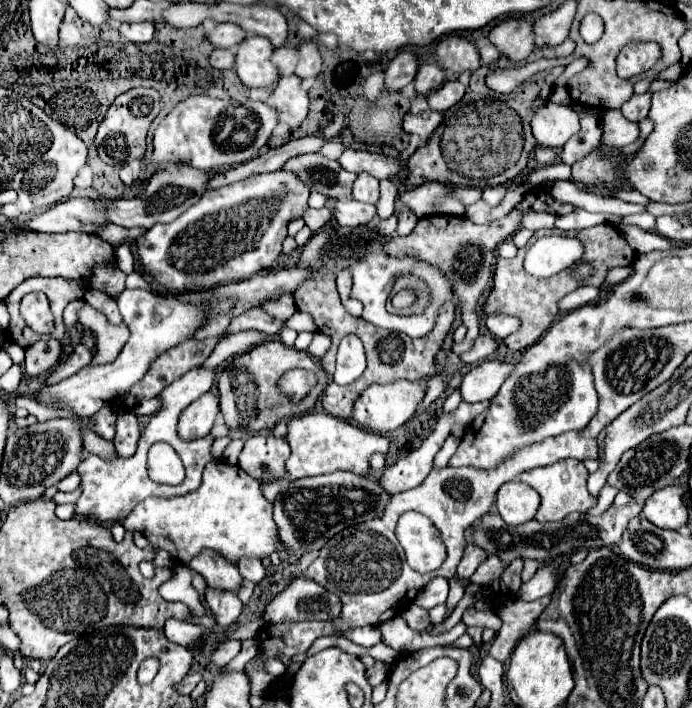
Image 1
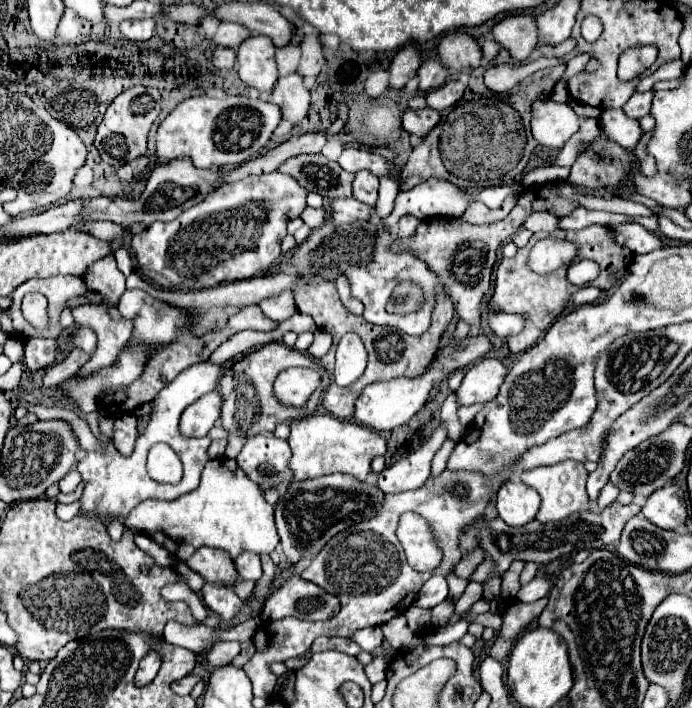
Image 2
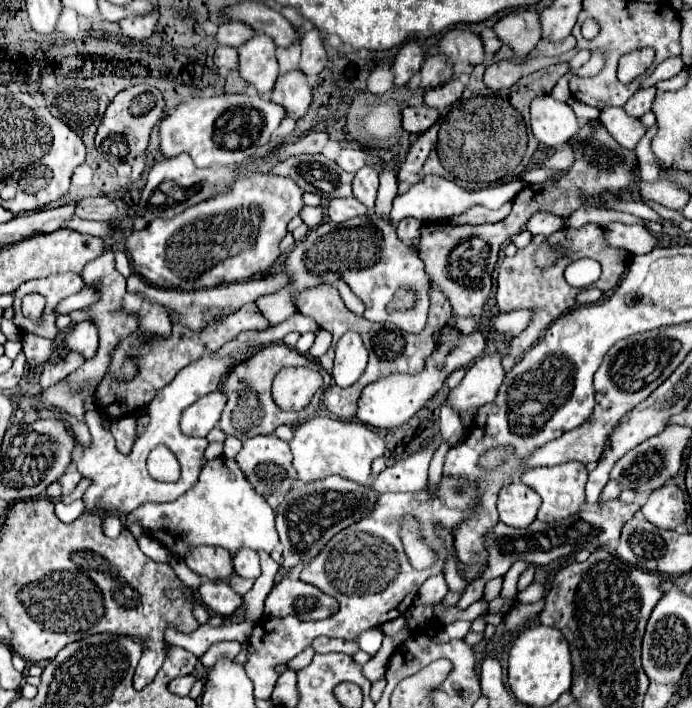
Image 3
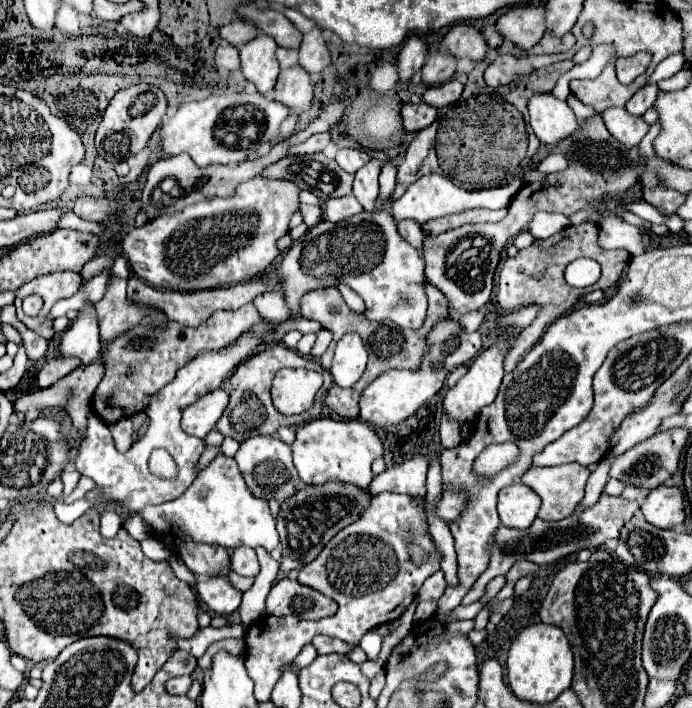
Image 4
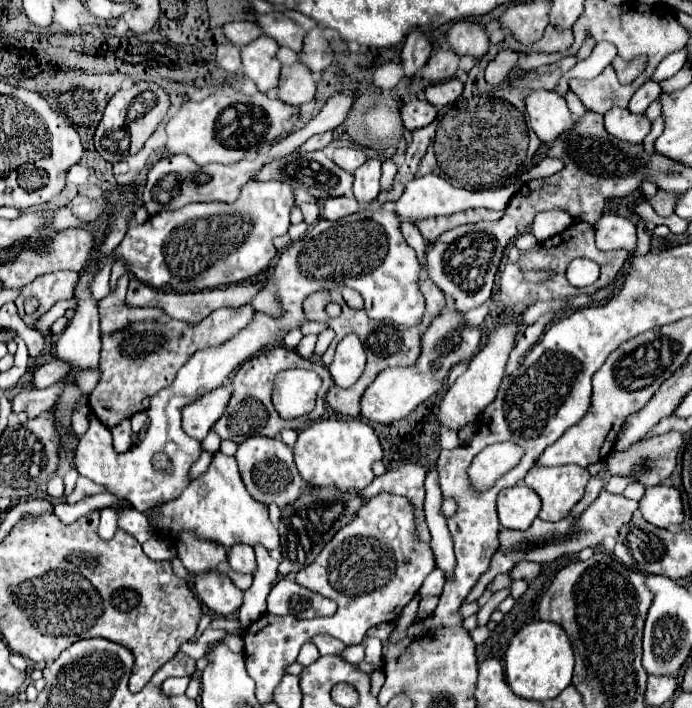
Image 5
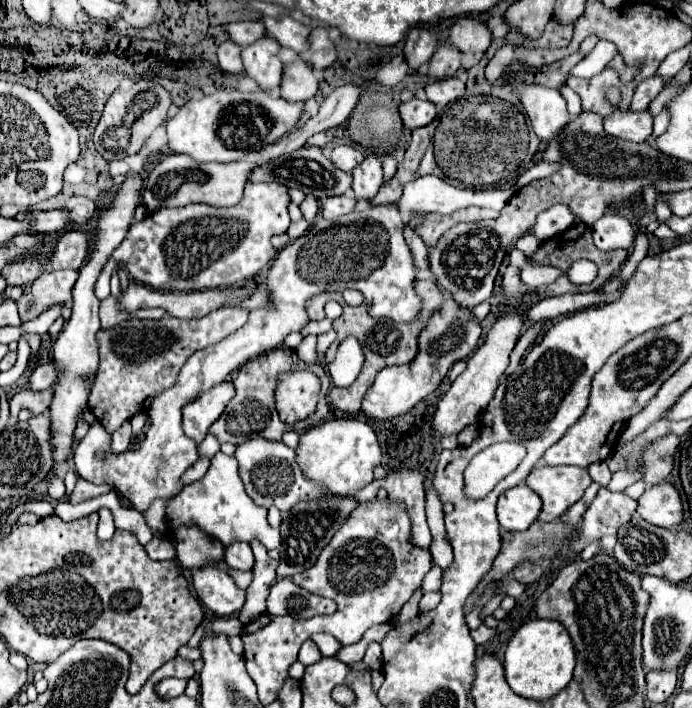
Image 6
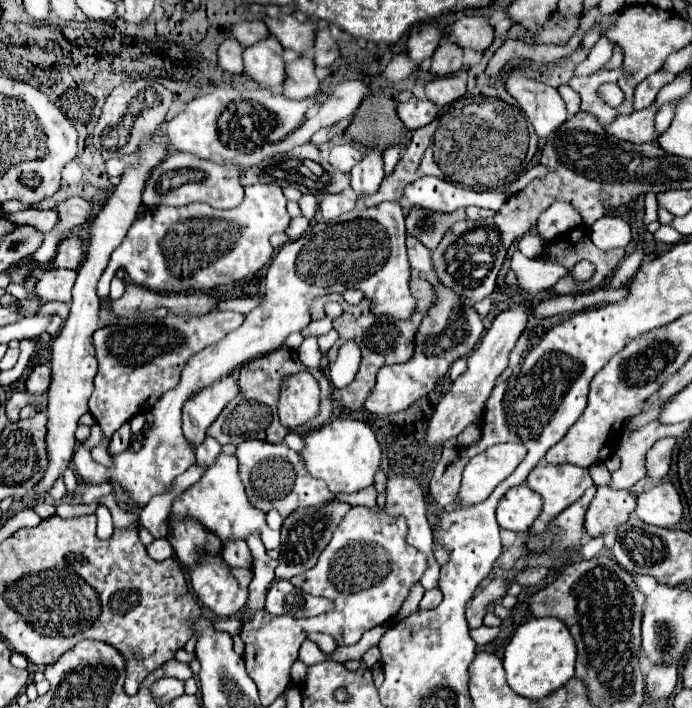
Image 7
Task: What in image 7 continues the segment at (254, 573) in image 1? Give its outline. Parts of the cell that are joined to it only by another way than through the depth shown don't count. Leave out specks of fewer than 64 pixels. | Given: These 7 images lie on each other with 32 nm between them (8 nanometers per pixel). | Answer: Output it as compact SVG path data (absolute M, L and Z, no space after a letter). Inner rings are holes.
M232 540L232 544L224 544L222 558L230 568L250 568L252 554L244 540Z

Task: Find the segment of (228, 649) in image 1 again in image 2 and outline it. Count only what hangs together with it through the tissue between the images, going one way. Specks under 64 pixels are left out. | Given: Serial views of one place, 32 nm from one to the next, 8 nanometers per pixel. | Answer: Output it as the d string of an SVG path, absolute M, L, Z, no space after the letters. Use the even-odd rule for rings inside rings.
M216 642L214 648L208 652L210 666L224 666L240 652L240 642Z

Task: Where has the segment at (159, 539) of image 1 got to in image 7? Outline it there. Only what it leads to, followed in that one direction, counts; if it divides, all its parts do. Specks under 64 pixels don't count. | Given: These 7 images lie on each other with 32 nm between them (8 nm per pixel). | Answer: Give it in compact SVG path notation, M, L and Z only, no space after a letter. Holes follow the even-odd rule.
M220 454L216 462L206 470L206 474L188 490L184 490L170 508L172 516L178 518L194 518L198 520L208 532L216 534L222 542L230 540L246 540L250 534L260 534L260 540L268 550L280 546L280 532L272 530L266 524L266 512L252 506L244 492L244 484L238 476L238 460L236 456Z

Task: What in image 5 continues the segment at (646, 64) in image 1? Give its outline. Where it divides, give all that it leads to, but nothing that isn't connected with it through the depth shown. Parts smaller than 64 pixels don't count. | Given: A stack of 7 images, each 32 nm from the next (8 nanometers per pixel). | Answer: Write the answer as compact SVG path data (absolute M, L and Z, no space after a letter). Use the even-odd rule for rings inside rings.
M616 56L614 62L612 62L616 74L618 74L618 80L620 84L630 84L636 76L640 76L646 68L646 60L632 60L632 62L626 62L624 58Z

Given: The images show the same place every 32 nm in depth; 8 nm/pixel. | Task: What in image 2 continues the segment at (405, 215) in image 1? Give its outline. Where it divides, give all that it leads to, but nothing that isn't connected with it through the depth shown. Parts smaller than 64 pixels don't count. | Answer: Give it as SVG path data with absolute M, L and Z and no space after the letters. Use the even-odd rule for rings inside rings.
M402 216L400 224L398 224L398 238L408 238L412 236L412 232L416 232L416 224L420 220L416 220L416 216Z

